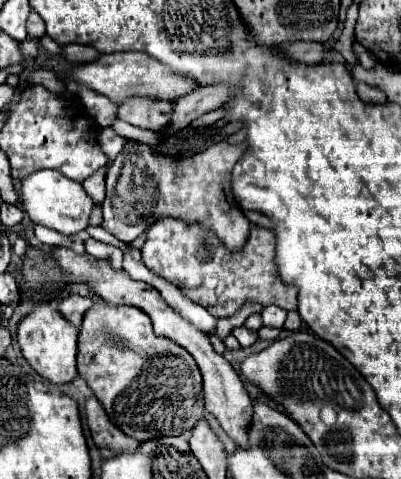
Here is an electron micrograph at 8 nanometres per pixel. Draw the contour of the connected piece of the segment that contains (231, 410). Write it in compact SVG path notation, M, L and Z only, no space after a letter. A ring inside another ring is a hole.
M55 248L55 258L57 258L57 264L65 272L71 272L77 278L89 278L87 284L105 302L129 304L129 306L141 308L151 318L157 336L165 336L165 338L177 342L179 346L183 346L195 358L201 374L203 374L205 410L217 418L217 422L221 424L225 434L237 446L241 446L241 448L249 446L247 432L249 432L249 422L253 418L253 402L251 402L251 398L249 398L239 374L233 370L233 366L223 356L219 356L213 350L213 346L209 342L209 336L203 330L195 330L195 326L189 326L189 322L185 322L185 318L181 318L173 308L169 308L169 304L165 304L165 300L161 298L161 294L157 294L157 290L153 290L153 286L129 278L129 274L125 274L125 270L113 270L105 260L99 260L97 264L91 264L89 254L75 254L69 248Z

